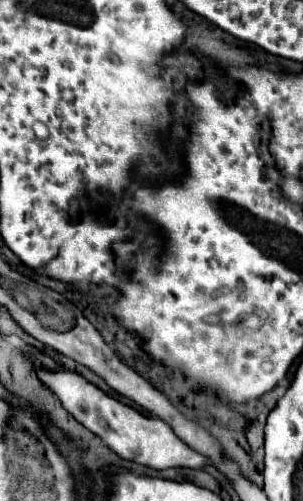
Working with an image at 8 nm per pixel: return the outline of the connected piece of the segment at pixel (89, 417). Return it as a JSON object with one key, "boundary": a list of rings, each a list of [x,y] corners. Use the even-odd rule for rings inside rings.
{"boundary":[[[37,370],[39,378],[59,396],[63,406],[75,416],[77,422],[81,422],[85,428],[89,428],[93,434],[101,436],[107,446],[117,452],[121,458],[155,468],[155,470],[165,470],[165,468],[203,468],[209,458],[201,456],[195,452],[191,446],[181,442],[181,438],[175,436],[173,428],[167,426],[165,420],[155,418],[155,416],[143,416],[131,406],[121,404],[119,400],[107,396],[103,390],[87,382],[83,376],[75,372],[47,372],[47,370]]]}

